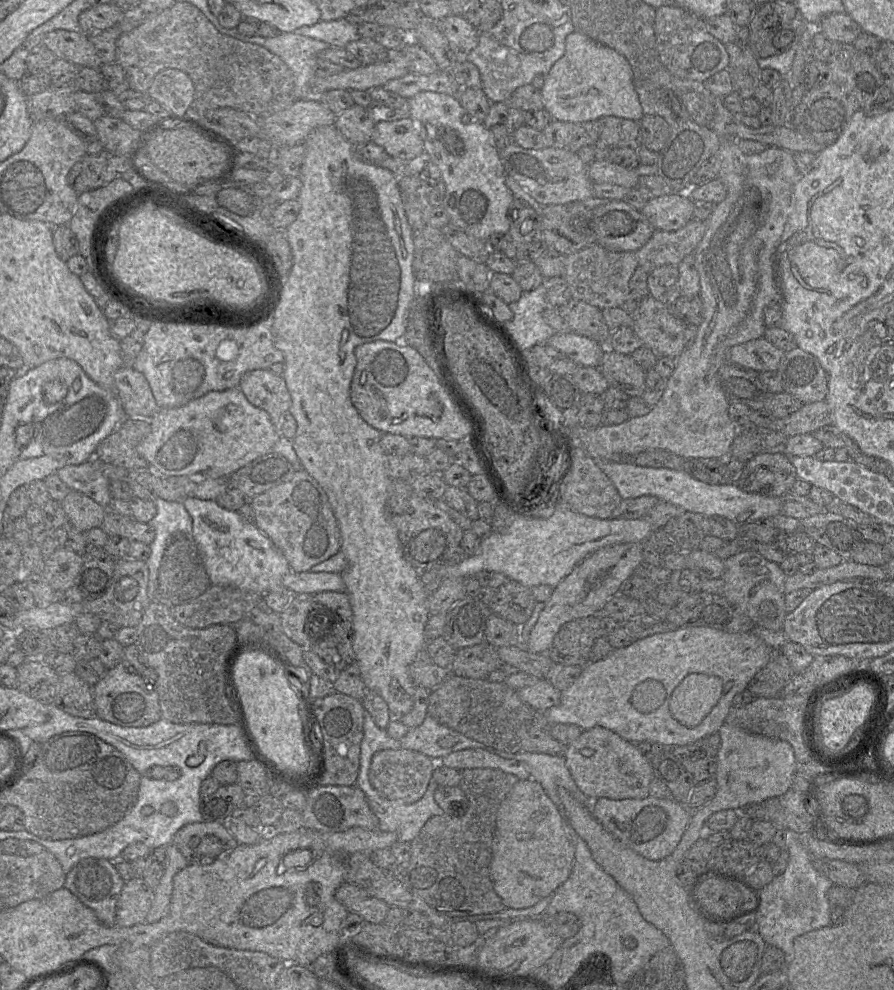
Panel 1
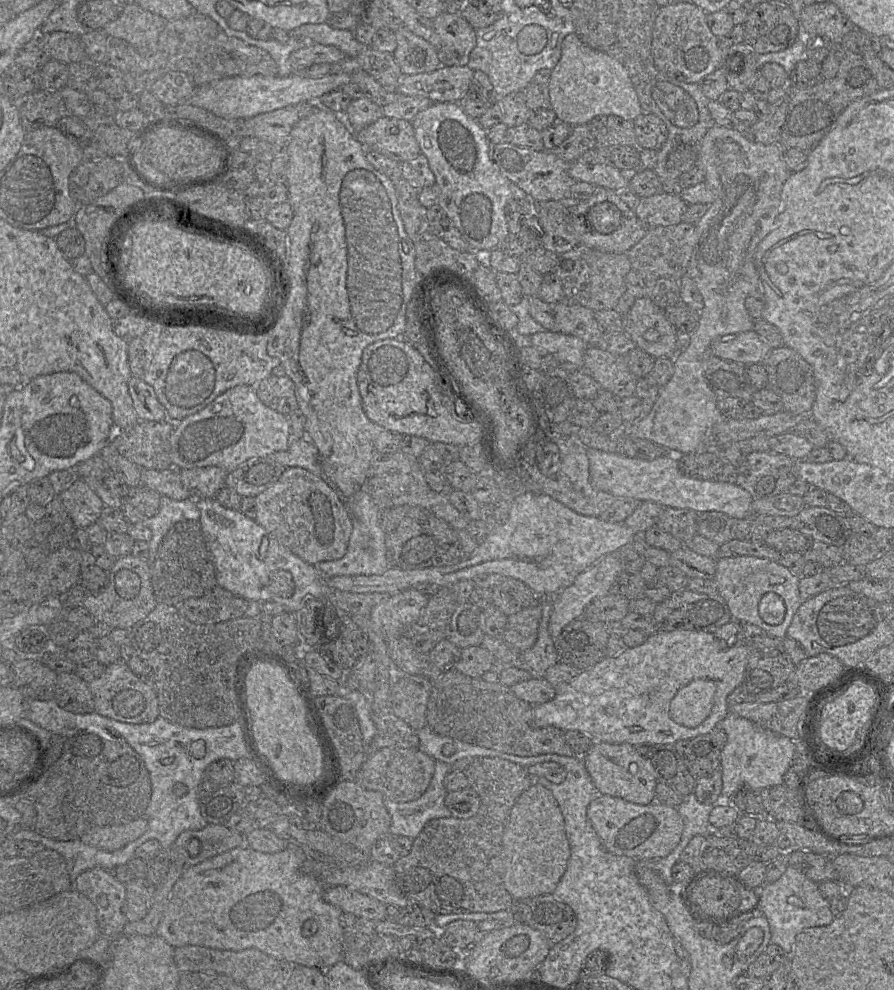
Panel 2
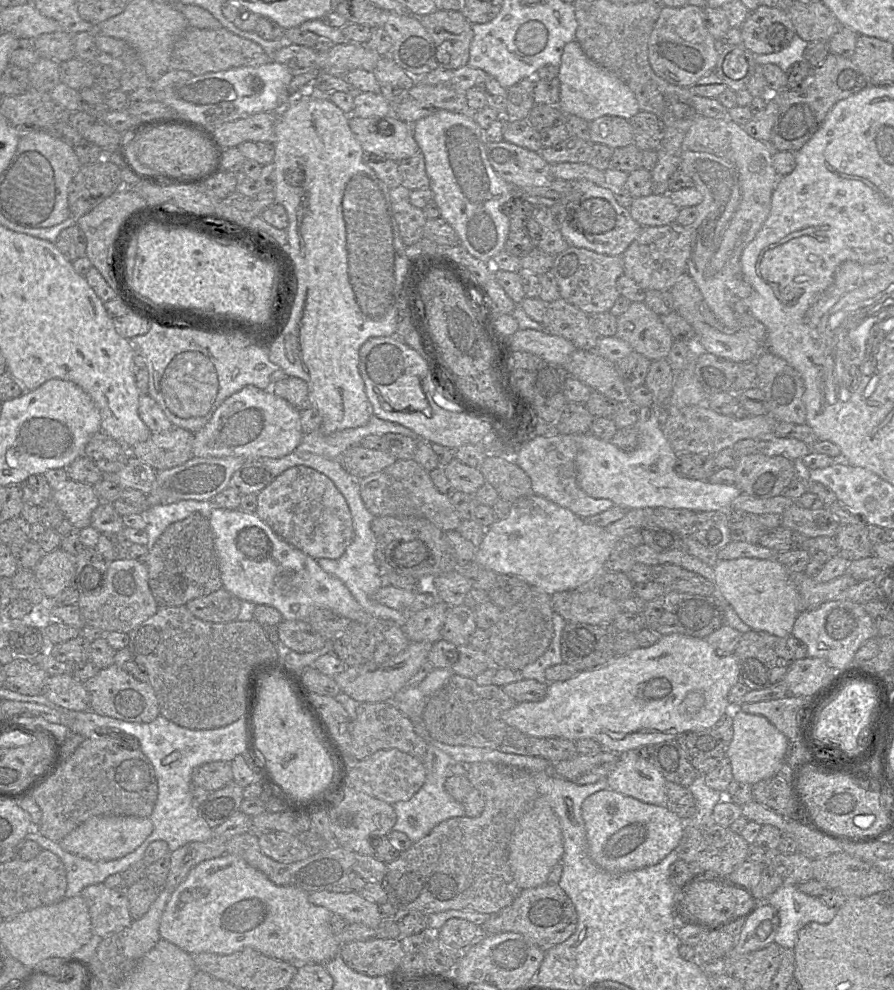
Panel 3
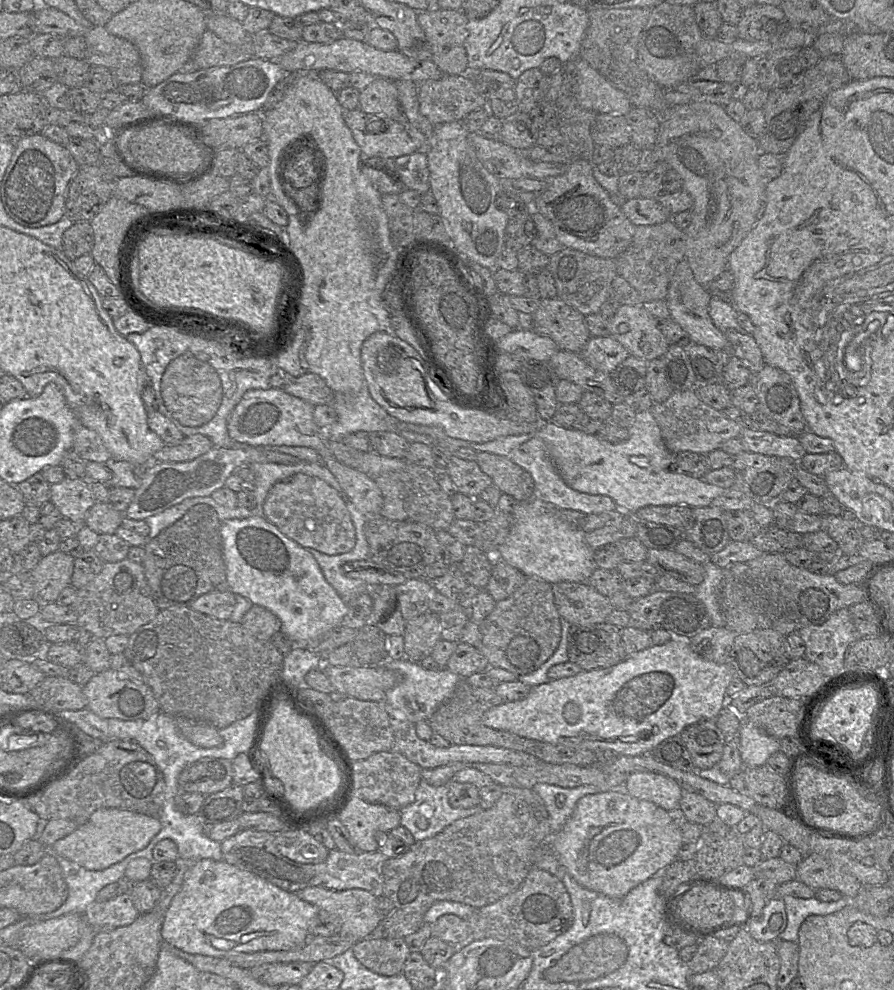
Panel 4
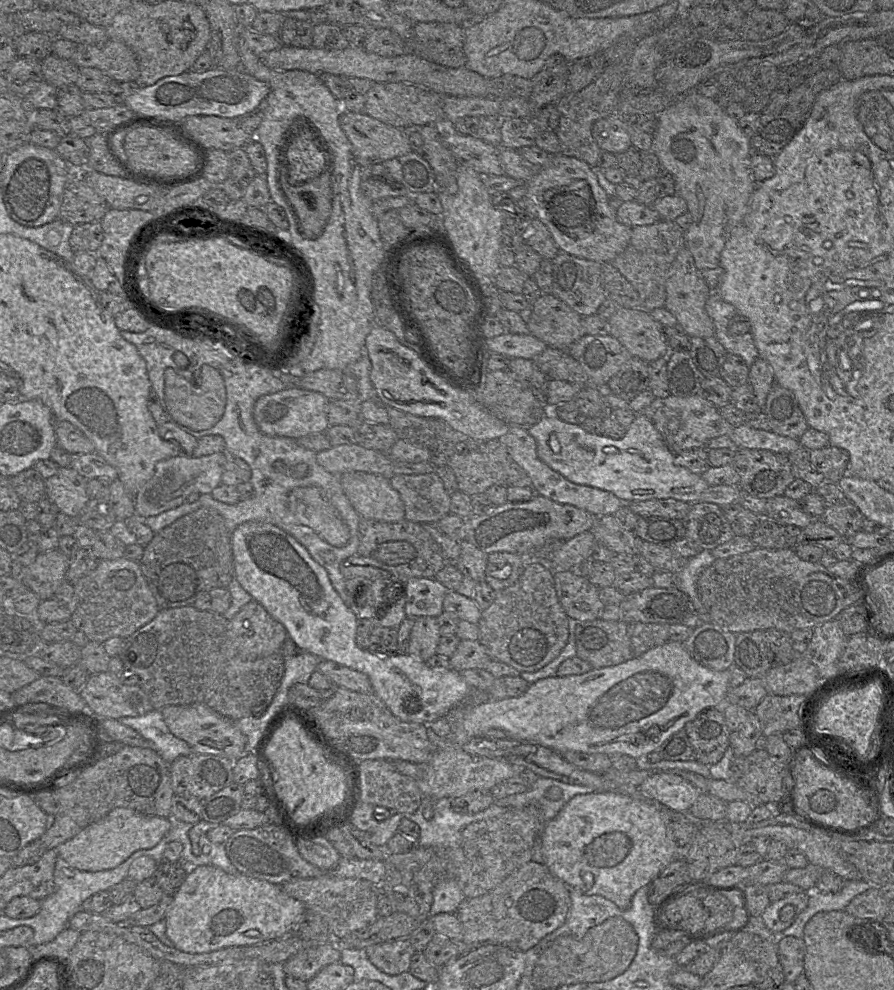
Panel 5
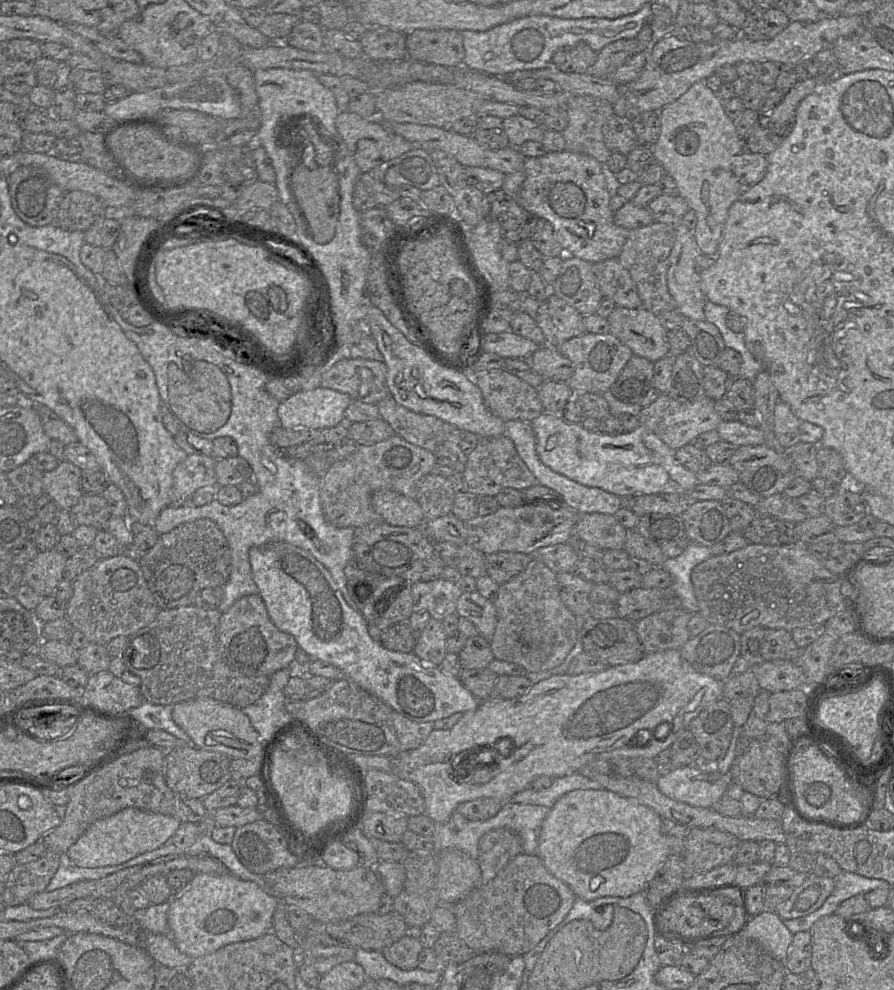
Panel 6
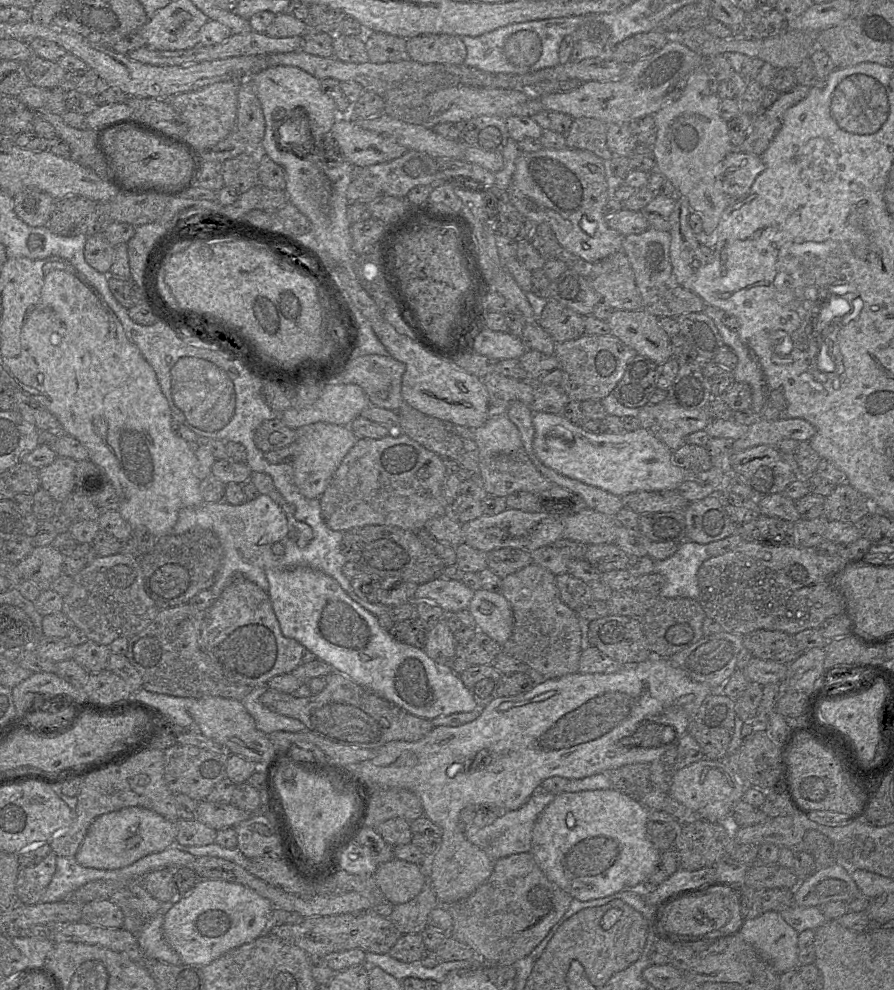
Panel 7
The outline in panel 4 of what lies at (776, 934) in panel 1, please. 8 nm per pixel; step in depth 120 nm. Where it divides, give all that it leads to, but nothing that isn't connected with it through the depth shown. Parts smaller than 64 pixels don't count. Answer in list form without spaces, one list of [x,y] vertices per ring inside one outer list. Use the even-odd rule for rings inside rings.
[[[784,896],[787,914],[787,925],[779,935],[779,940],[792,941],[798,944],[798,931],[802,922],[810,915],[828,915],[840,911],[851,903],[851,900],[842,896],[838,901],[823,902],[815,896],[812,898],[797,898]]]

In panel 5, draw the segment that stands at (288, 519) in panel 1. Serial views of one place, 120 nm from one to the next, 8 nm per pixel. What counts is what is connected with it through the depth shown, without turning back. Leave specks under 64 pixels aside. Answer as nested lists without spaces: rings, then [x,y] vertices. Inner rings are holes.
[[[304,486],[292,489],[287,497],[287,506],[300,524],[311,528],[332,546],[342,547],[349,541],[348,526],[318,487]]]

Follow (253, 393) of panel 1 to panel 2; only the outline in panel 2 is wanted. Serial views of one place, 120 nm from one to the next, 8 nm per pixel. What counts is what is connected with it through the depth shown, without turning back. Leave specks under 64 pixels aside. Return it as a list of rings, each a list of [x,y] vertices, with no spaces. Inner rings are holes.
[[[270,375],[255,388],[259,399],[272,410],[285,416],[289,416],[298,410],[295,386],[289,377]]]

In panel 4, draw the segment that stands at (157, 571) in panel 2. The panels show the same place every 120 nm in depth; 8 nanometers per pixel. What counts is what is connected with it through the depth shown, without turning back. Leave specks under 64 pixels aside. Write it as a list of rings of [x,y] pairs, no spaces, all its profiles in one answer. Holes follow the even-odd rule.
[[[200,504],[156,537],[147,539],[142,565],[151,595],[160,610],[190,607],[201,595],[230,591],[221,536],[222,523],[214,508]]]

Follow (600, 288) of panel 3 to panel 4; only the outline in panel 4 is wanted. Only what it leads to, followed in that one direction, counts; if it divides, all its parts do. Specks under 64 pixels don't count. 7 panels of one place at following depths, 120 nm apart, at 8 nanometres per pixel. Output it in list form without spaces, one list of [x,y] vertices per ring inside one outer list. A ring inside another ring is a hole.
[[[562,248],[549,257],[548,269],[554,278],[557,297],[584,316],[599,313],[611,296],[611,283],[617,273],[614,259],[586,254],[571,248]]]

